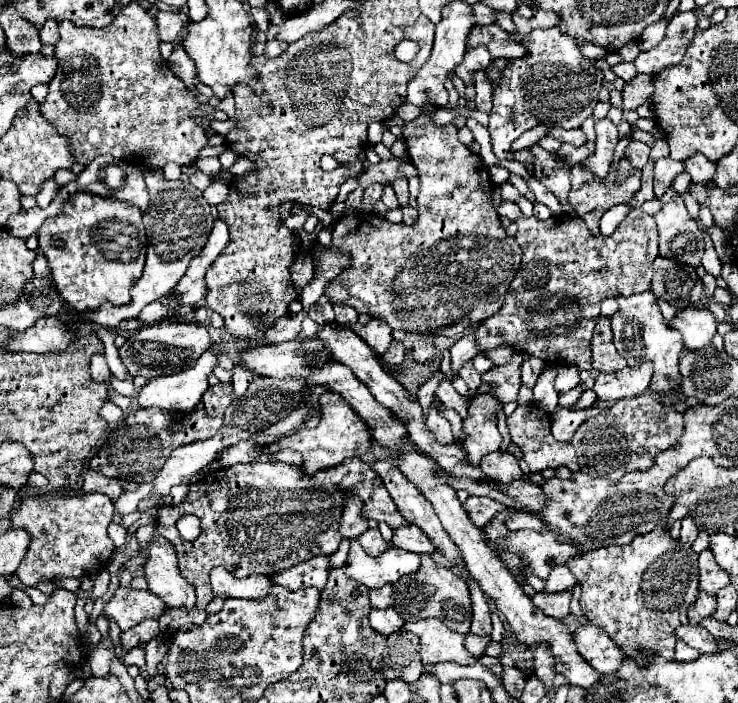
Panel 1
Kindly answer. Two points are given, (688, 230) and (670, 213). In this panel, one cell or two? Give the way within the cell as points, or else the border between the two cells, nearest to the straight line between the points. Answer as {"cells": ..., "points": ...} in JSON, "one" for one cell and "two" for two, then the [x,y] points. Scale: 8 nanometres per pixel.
{"cells":"one","points":[[679,224]]}

